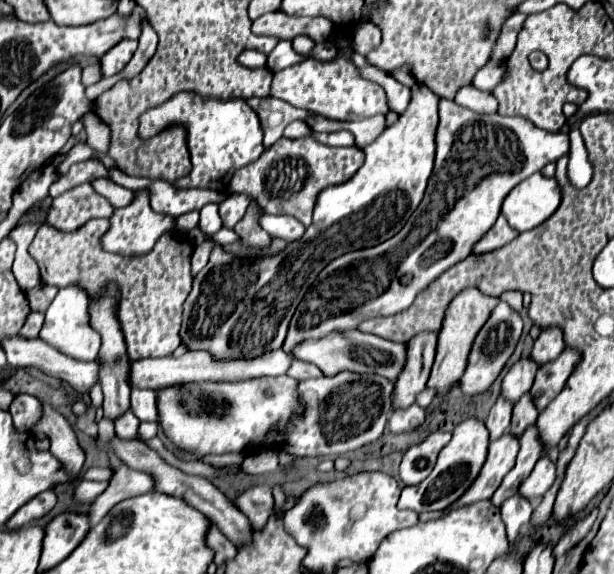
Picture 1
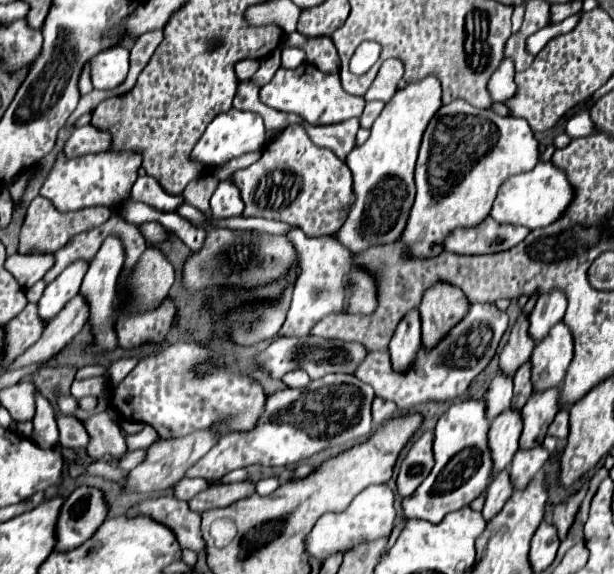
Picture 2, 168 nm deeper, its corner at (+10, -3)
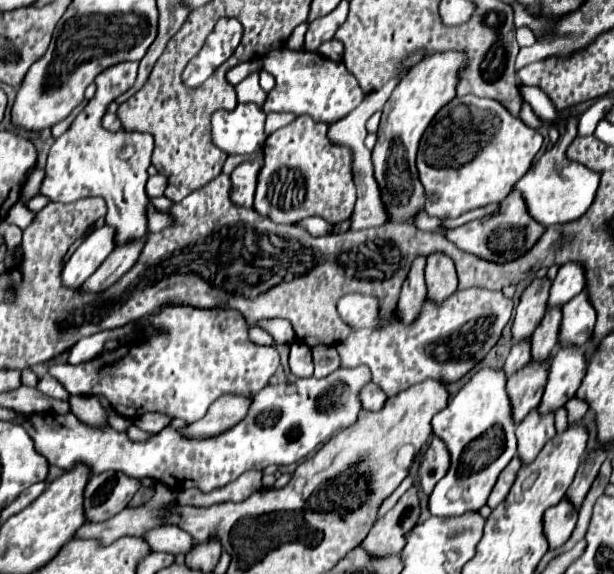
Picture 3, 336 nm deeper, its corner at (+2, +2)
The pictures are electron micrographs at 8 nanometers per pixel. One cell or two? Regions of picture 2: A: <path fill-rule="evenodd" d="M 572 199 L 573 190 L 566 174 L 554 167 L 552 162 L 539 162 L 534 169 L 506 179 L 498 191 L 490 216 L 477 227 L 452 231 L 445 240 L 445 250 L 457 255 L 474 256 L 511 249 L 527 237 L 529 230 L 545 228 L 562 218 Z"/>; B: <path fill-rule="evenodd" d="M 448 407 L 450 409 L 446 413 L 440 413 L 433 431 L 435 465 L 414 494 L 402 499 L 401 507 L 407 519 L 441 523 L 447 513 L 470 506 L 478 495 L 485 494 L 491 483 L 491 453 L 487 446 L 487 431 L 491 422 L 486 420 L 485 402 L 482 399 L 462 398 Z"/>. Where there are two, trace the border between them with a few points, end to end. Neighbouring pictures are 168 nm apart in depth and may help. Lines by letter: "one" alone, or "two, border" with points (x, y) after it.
A: two, border (489, 217), (493, 217), (500, 223), (524, 226), (528, 230)
B: one

